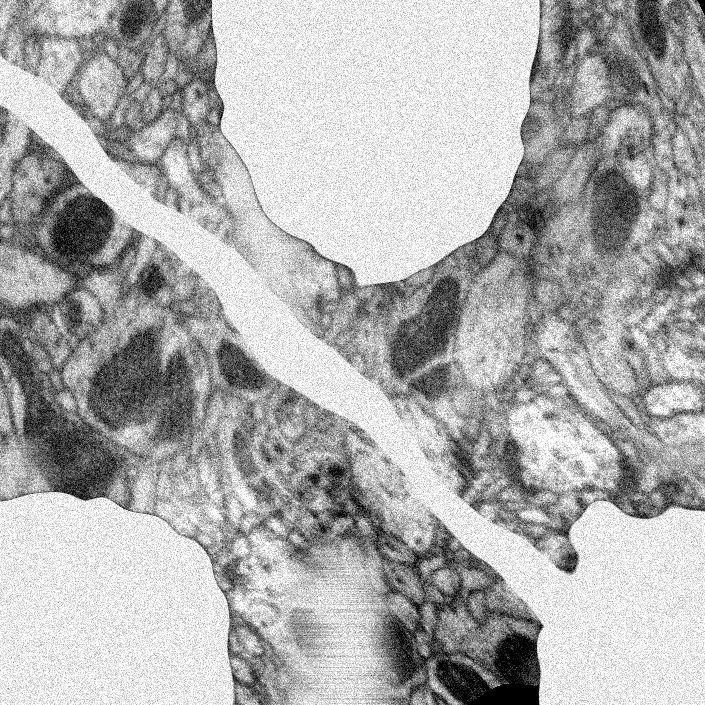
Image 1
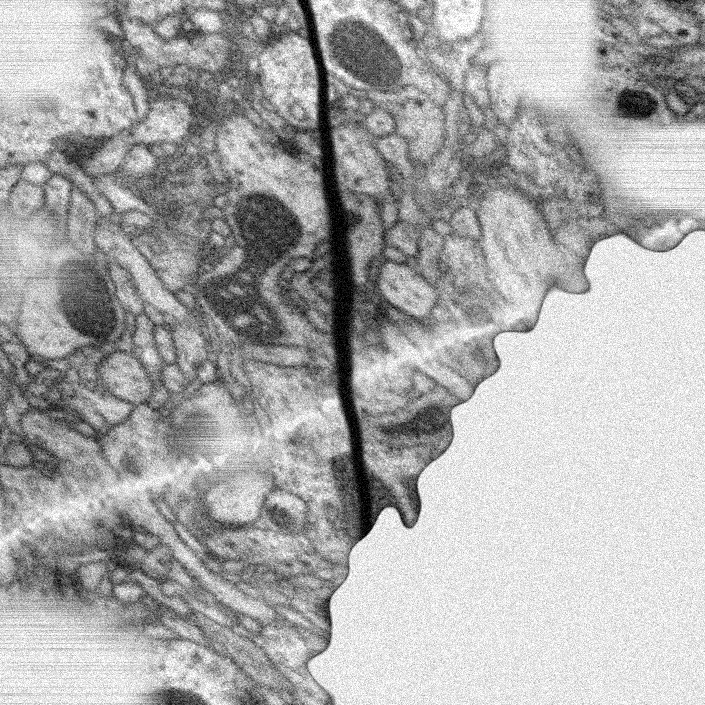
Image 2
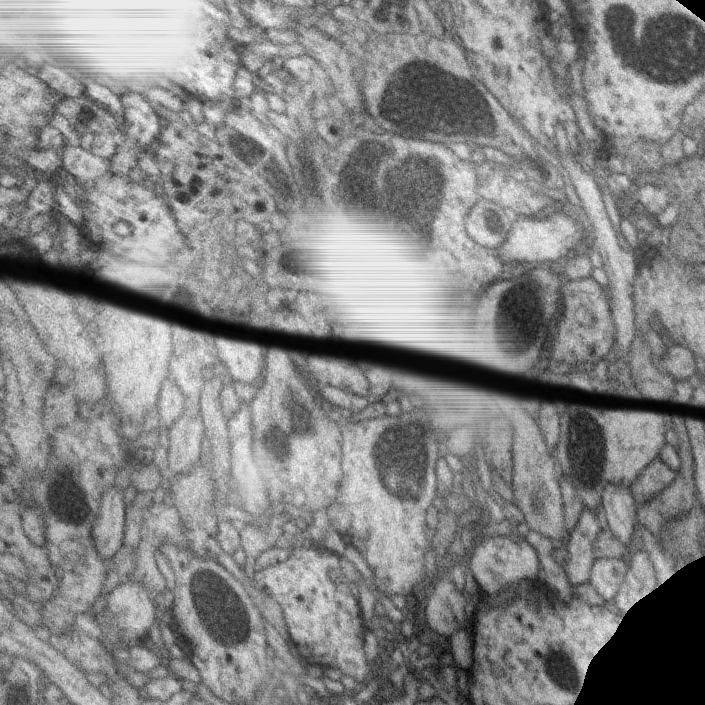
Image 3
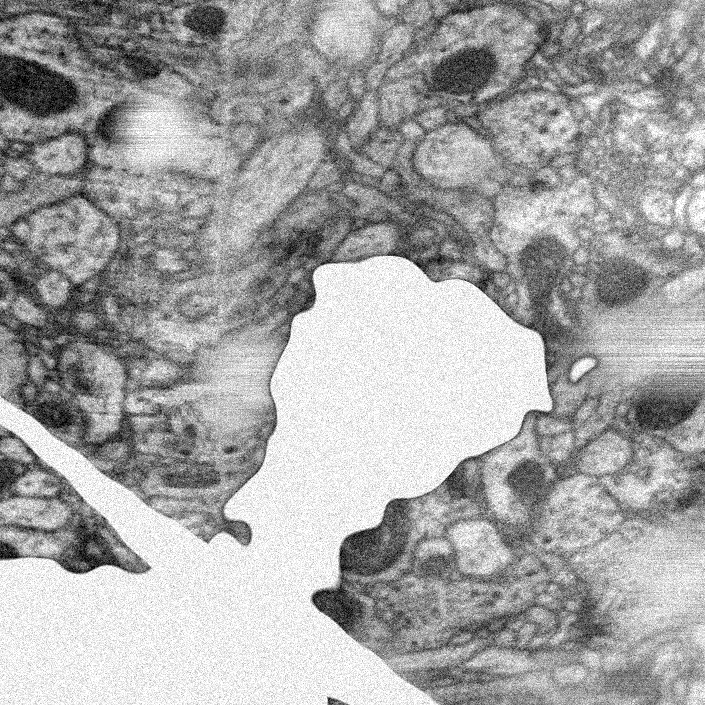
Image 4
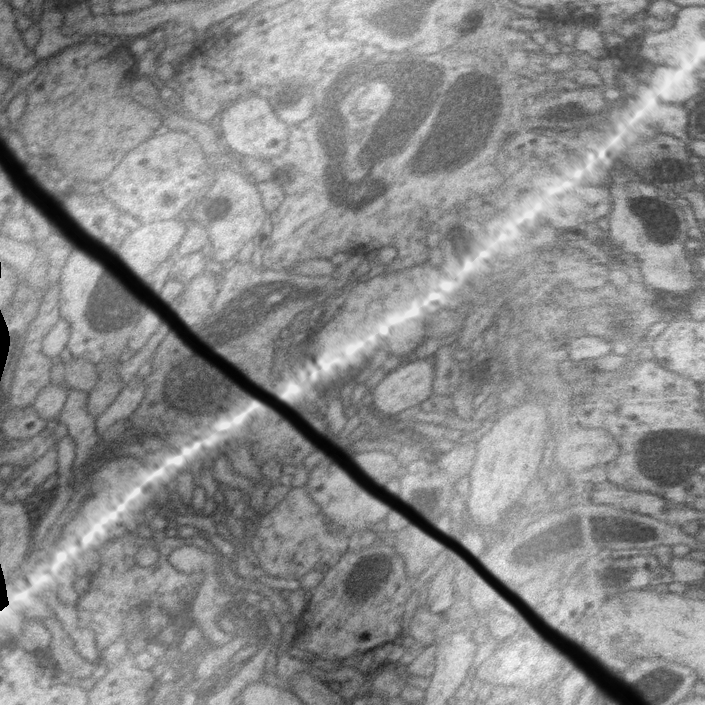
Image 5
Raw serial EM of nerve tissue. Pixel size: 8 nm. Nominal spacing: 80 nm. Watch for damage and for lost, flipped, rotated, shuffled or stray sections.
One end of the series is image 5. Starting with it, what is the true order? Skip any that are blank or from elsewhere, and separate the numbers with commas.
5, 4, 2, 3, 1

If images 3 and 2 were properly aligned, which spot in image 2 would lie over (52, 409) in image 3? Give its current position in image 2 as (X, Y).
(590, 190)

